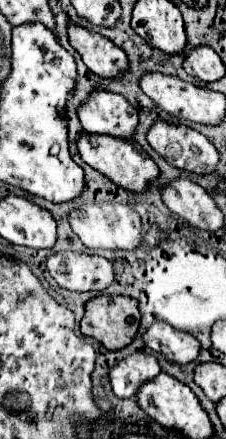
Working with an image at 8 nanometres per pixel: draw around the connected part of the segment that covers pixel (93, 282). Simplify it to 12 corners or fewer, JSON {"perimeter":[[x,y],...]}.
{"perimeter":[[57,252],[55,282],[71,292],[103,292],[115,282],[103,256]]}

